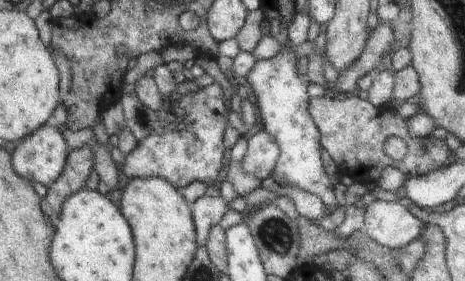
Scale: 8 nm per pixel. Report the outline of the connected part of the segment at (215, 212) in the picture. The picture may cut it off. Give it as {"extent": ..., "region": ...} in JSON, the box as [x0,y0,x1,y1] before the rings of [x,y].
{"extent":[193,195,252,247],"region":[[[202,195],[194,204],[193,216],[197,223],[198,245],[205,247],[205,243],[209,234],[209,229],[218,223],[230,209],[238,211],[243,215],[247,215],[252,208],[250,208],[242,197],[234,198],[228,202],[222,198],[221,195],[214,197],[214,195]]]}

